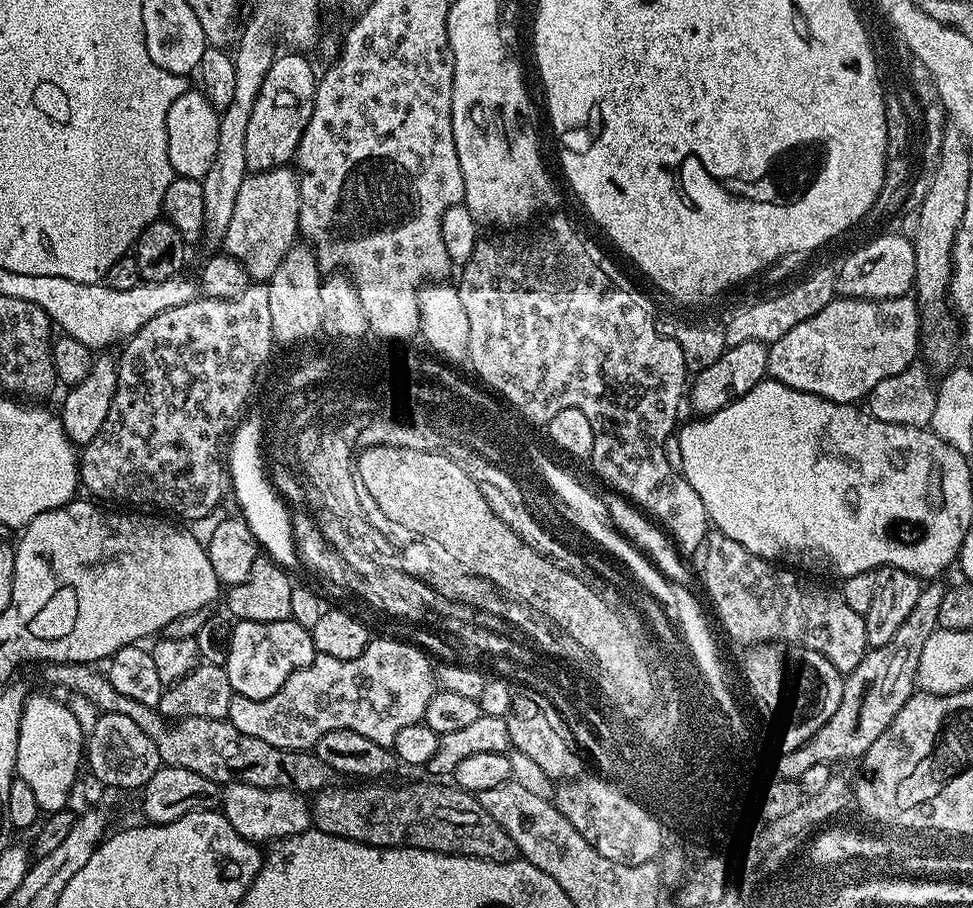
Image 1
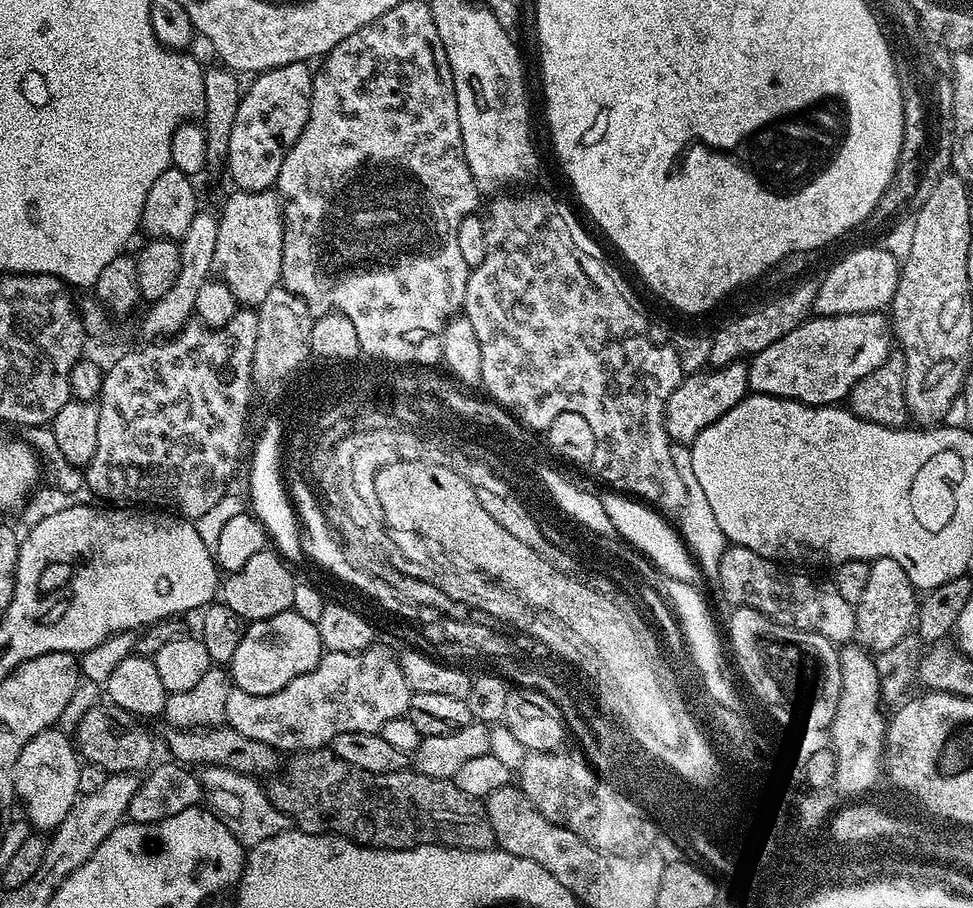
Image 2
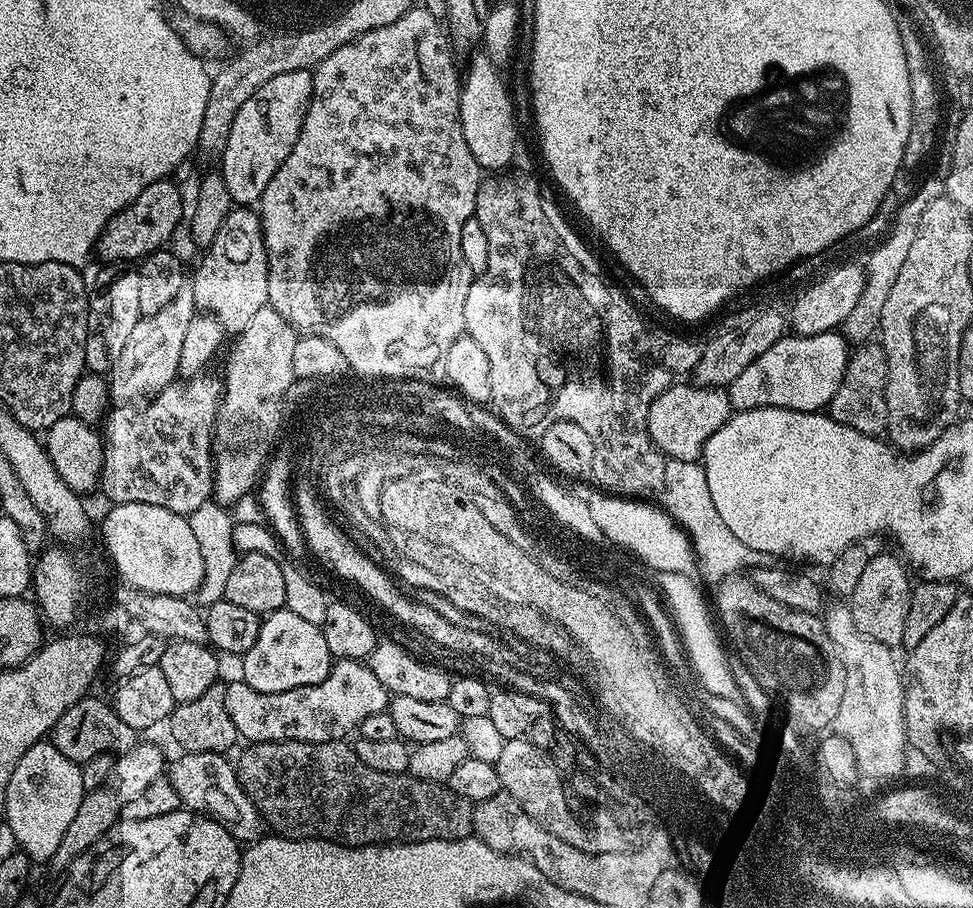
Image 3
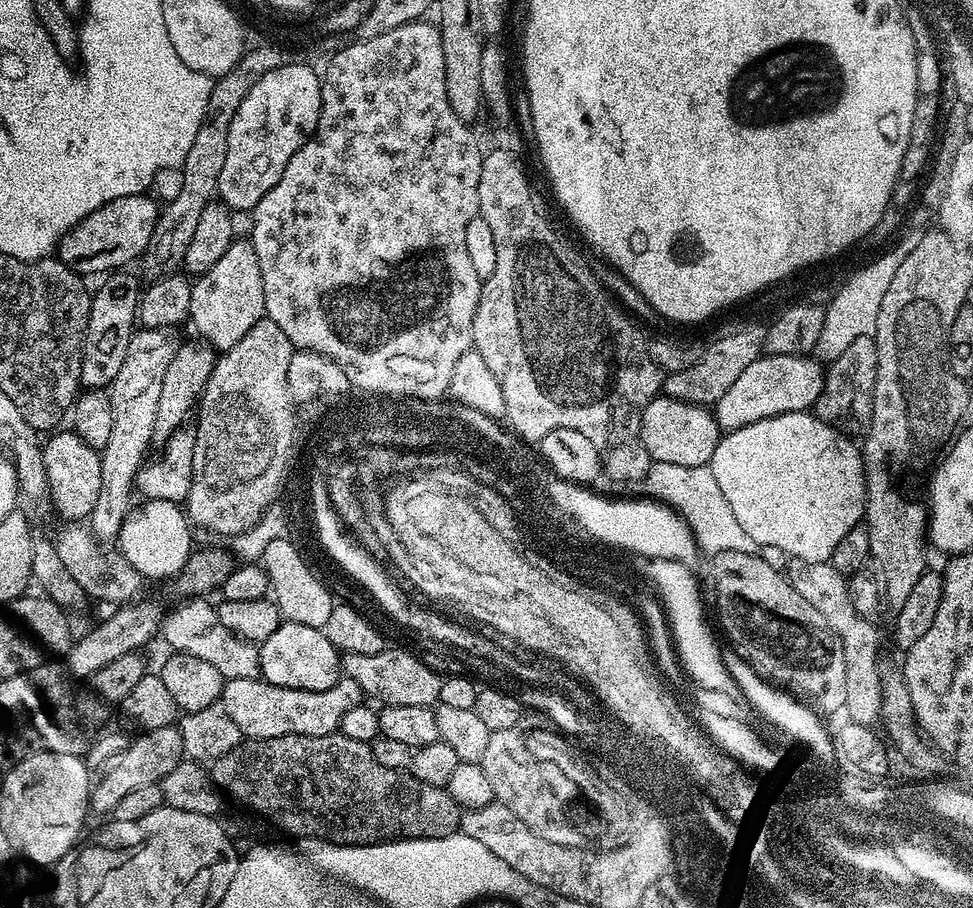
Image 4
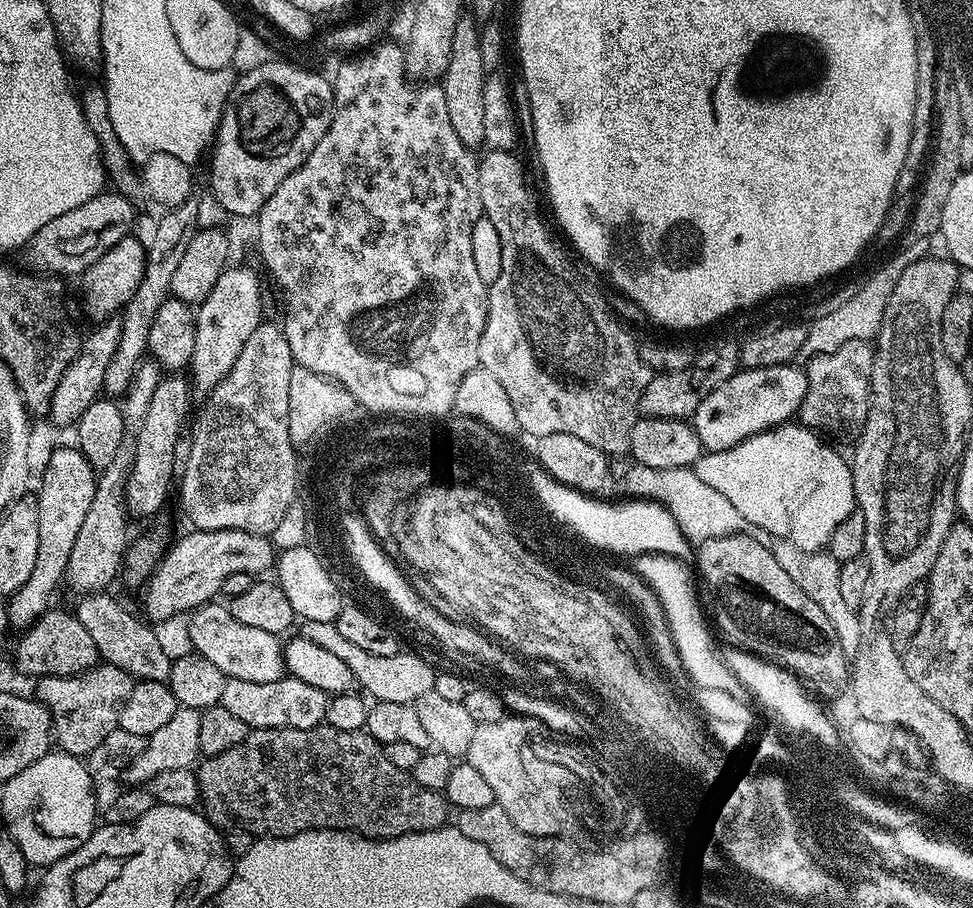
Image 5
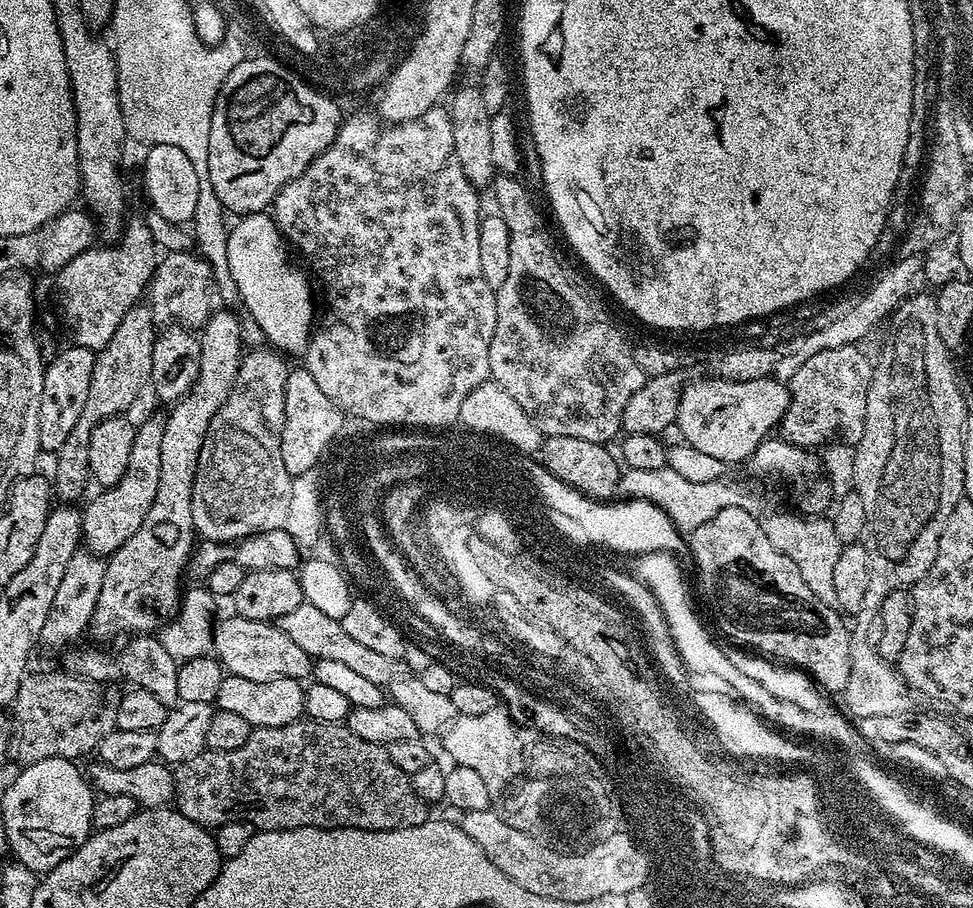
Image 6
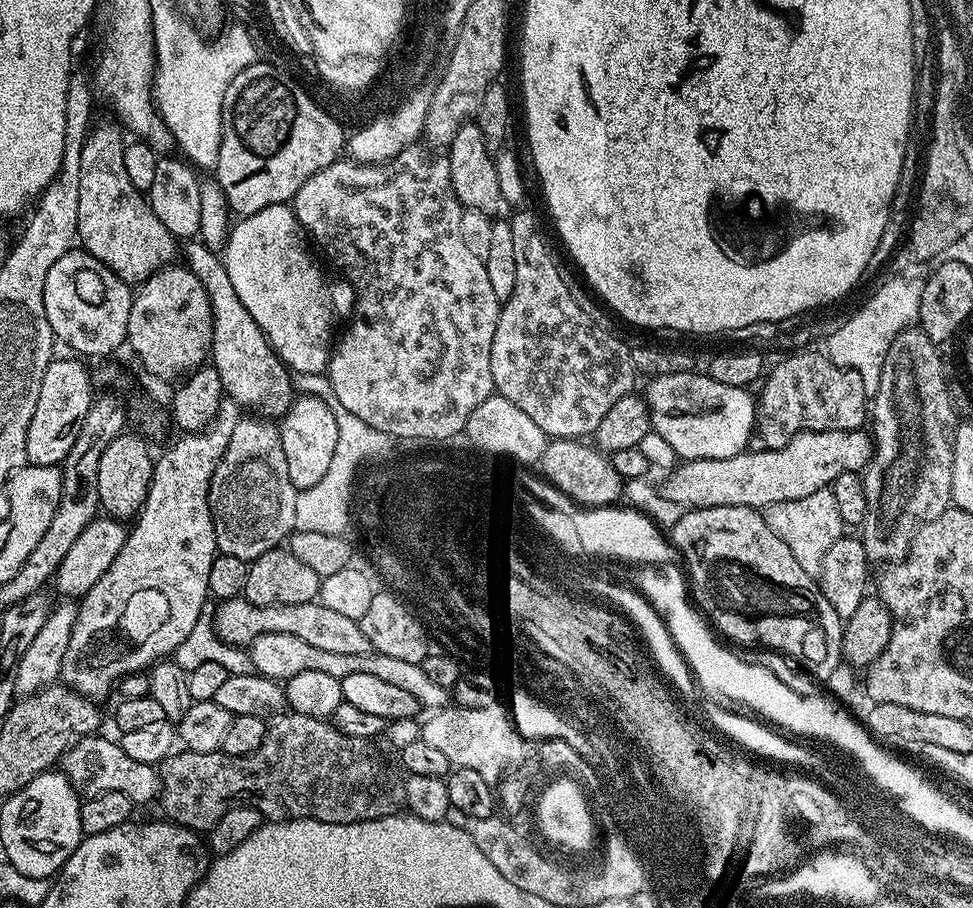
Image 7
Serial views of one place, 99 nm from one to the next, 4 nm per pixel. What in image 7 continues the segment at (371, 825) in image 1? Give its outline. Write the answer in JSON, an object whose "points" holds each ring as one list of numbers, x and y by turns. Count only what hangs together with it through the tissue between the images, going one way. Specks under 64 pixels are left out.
{"points":[[288,710,283,714,276,714,271,717,272,725,268,728,268,733,264,736,264,741,253,750,249,756,240,756,244,754,229,754,223,750,219,752,190,752,187,750,177,750,172,755,166,757,160,765,158,771,160,774,160,794,158,804,164,807,163,815,171,820,173,824,181,824,183,828,191,828,197,834,205,834,236,803,245,804,248,808,257,808,264,815,263,819,268,822,279,822,281,820,317,820,327,824,353,824,354,822,366,822,367,820,381,820,387,816,397,815,405,807,404,786,399,779,392,777,392,772,371,752,369,741,362,738,350,738,350,734,342,734,340,730,324,718,318,716,307,716]]}

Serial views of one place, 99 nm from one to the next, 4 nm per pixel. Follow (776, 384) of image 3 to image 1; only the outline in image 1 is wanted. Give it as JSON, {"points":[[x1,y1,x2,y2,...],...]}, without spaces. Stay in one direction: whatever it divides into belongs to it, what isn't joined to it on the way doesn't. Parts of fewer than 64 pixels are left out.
{"points":[[911,295,893,300,837,298,770,345,768,376,777,385,785,384,836,404,855,405,868,397,882,378,917,363,921,348,918,304]]}

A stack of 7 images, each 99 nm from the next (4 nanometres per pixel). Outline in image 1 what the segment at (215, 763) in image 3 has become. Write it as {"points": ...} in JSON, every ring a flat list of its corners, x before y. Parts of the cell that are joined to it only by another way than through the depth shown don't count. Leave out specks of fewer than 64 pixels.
{"points":[[225,784,218,808,223,812,226,822,230,822,230,826,242,834,242,838,251,840,257,846,263,845,263,840,275,842,285,840,287,836,297,836,309,831,314,824,309,801,299,792,281,788]]}

